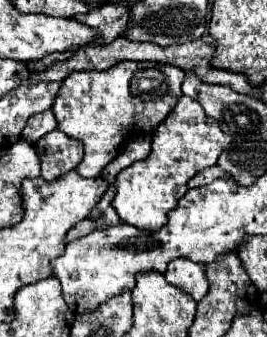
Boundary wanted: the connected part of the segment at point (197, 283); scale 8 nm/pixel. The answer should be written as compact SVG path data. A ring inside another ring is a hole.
M178 258L170 262L164 278L168 280L168 284L190 294L190 298L194 298L196 302L200 302L200 298L206 296L208 292L208 278L204 266L190 262L186 258Z

